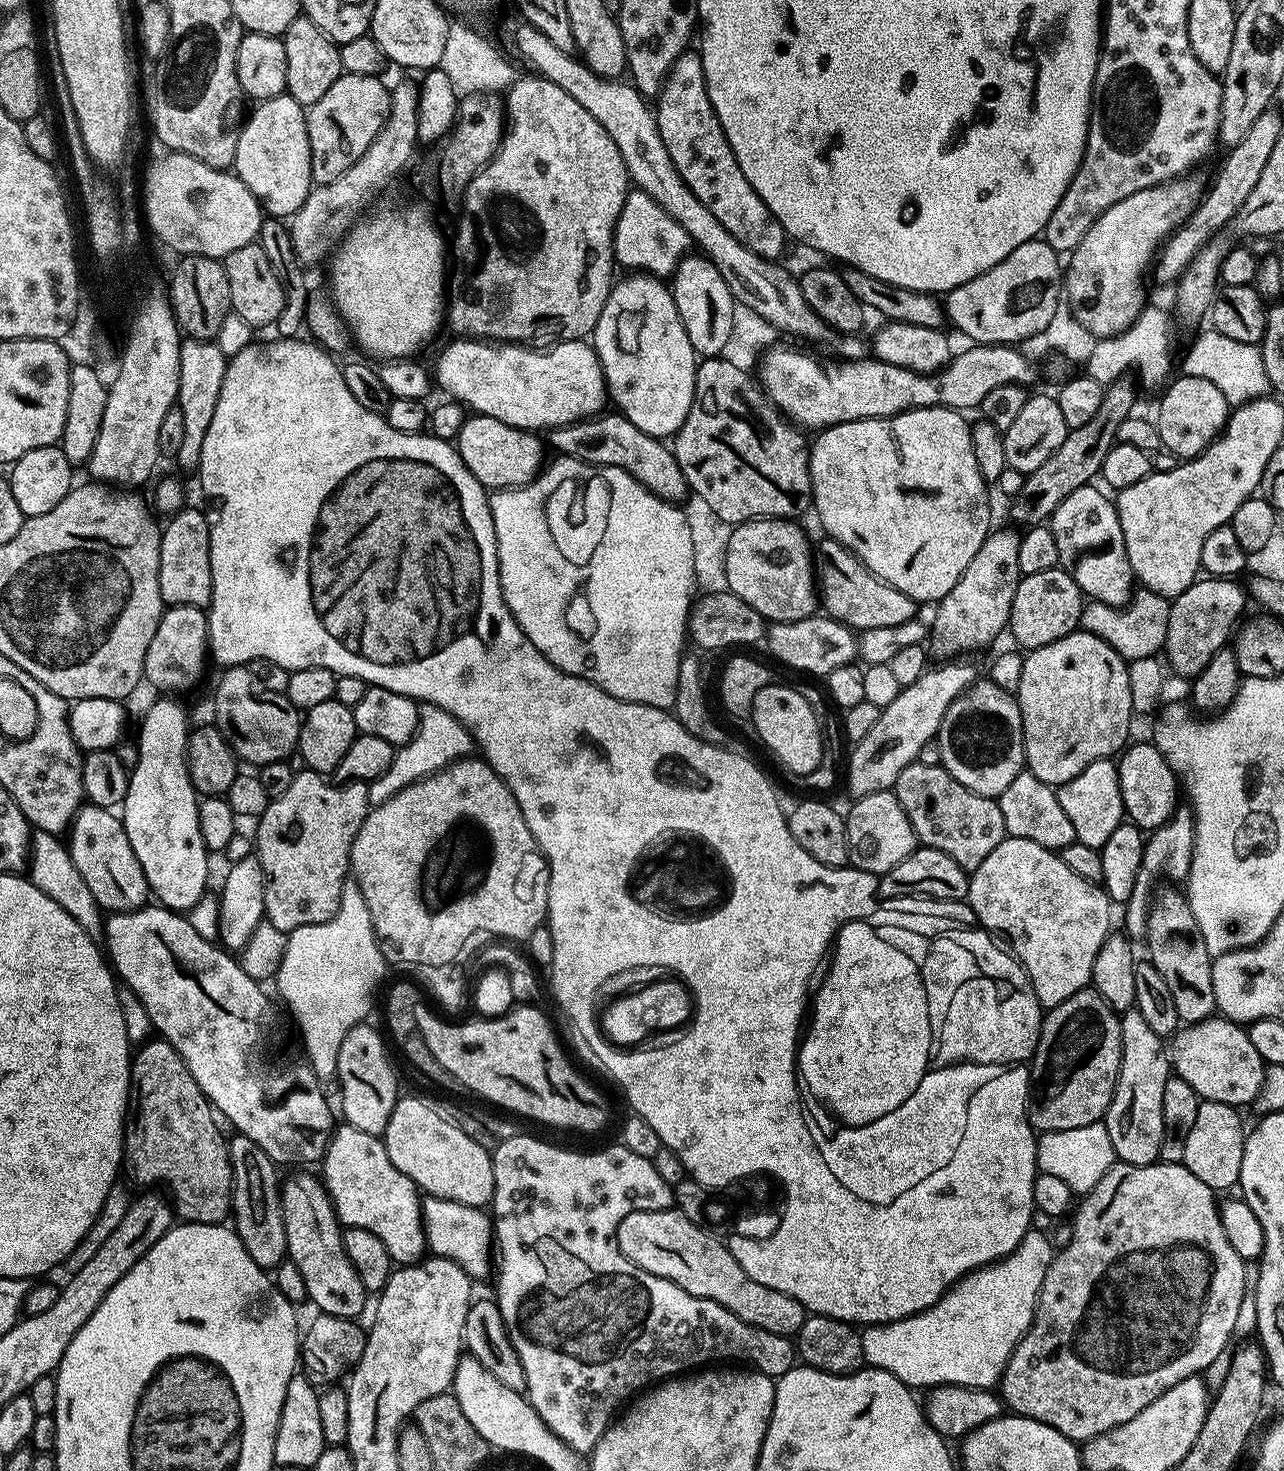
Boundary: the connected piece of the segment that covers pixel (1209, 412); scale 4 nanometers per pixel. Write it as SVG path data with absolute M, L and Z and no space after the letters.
M1183 374L1177 376L1172 385L1169 383L1163 389L1165 392L1160 400L1160 417L1155 417L1154 423L1162 442L1176 457L1195 458L1224 431L1230 406L1214 382Z

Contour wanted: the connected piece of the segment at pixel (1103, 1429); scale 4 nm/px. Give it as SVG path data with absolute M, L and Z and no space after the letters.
M1117 1162L1112 1165L1102 1182L1098 1182L1098 1186L1094 1186L1094 1190L1090 1190L1079 1201L1080 1209L1076 1208L1074 1212L1076 1221L1072 1224L1072 1241L1061 1252L1059 1249L1053 1255L1046 1270L1046 1278L1042 1278L1042 1290L1038 1294L1030 1330L1018 1342L998 1385L999 1395L1015 1415L1034 1418L1046 1426L1054 1426L1054 1430L1066 1434L1066 1438L1071 1440L1090 1440L1122 1426L1124 1422L1130 1422L1130 1418L1134 1418L1134 1414L1142 1414L1142 1410L1146 1410L1154 1398L1166 1394L1166 1390L1178 1382L1203 1373L1215 1359L1229 1351L1228 1343L1237 1335L1235 1323L1243 1298L1250 1288L1250 1277L1246 1271L1246 1261L1240 1257L1238 1250L1234 1250L1230 1238L1226 1238L1216 1196L1217 1193L1195 1174L1190 1174L1182 1162L1155 1162L1148 1165Z

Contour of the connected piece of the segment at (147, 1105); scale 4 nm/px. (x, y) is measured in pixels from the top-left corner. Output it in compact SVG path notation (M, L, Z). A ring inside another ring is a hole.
M149 1039L139 1045L137 1052L140 1053L132 1056L132 1082L124 1130L123 1163L126 1172L136 1176L138 1183L148 1184L144 1186L156 1186L152 1184L165 1180L172 1191L170 1200L175 1215L181 1221L190 1224L219 1224L227 1221L232 1210L232 1160L228 1156L229 1141L226 1136L224 1140L216 1125L217 1117L212 1105L202 1094L198 1082L194 1082L194 1074L190 1074L178 1050L174 1050L168 1040Z

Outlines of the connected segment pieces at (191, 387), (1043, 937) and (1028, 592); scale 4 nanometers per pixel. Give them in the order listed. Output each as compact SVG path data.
M185 339L180 345L180 398L178 406L182 410L184 419L182 450L174 457L175 463L184 468L199 469L202 442L206 438L206 430L210 430L210 421L214 419L214 406L218 406L218 394L222 390L222 378L228 369L229 357L222 354L222 350L211 340Z
M1008 836L998 846L994 846L994 850L990 850L990 854L986 854L986 858L982 858L982 866L978 866L971 872L968 877L968 895L966 899L974 910L977 925L993 937L1003 941L1012 955L1020 961L1020 965L1028 972L1028 977L1034 986L1034 994L1038 998L1041 1009L1047 1010L1058 1006L1062 1002L1066 1002L1066 998L1085 991L1091 985L1094 958L1098 958L1098 950L1102 950L1102 942L1106 942L1106 938L1113 931L1112 911L1114 911L1114 905L1108 899L1100 884L1091 884L1086 882L1086 878L1078 878L1078 874L1074 874L1074 870L1070 870L1066 866L1066 862L1062 862L1062 858L1053 849L1038 846L1038 842L1030 842L1030 838Z
M1059 566L1042 570L1042 574L1021 576L1014 594L1008 628L1013 638L1021 644L1021 649L1041 648L1050 642L1058 642L1058 638L1066 638L1066 634L1080 628L1080 615L1085 603L1086 597L1080 591L1078 582L1074 582L1071 574Z

